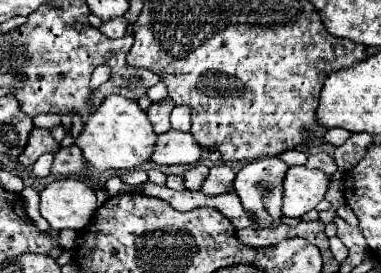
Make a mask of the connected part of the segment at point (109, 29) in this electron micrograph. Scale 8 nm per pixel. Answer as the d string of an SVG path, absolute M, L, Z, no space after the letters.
M115 17L115 19L107 21L107 23L103 23L101 25L101 31L105 33L105 37L117 39L117 37L123 37L125 35L125 27L127 27L125 19L123 17Z

